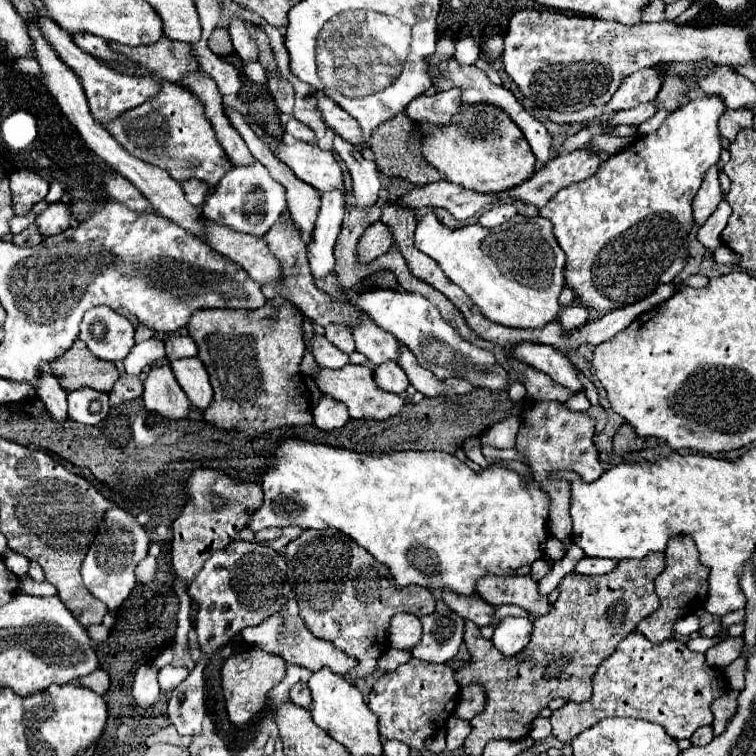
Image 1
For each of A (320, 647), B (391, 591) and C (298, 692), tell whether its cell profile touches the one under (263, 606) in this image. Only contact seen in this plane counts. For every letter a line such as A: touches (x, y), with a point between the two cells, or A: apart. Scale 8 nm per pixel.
A: touches (263, 619)
B: touches (287, 576)
C: apart

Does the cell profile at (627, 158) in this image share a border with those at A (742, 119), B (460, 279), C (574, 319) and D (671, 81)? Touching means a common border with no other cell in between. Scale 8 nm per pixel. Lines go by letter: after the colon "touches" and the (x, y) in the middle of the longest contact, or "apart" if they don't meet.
A: touches (718, 126)
B: touches (558, 245)
C: touches (582, 305)
D: touches (680, 106)

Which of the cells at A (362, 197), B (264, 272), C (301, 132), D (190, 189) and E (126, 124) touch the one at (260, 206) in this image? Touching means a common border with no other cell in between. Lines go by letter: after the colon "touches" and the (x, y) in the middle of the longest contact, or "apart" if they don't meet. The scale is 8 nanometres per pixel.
A: apart
B: touches (232, 228)
C: apart
D: touches (208, 197)
E: touches (222, 176)

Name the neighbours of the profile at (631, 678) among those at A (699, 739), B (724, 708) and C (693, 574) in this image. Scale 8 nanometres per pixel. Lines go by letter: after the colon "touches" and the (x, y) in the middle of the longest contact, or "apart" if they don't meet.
A: touches (699, 727)
B: touches (710, 706)
C: touches (651, 639)

